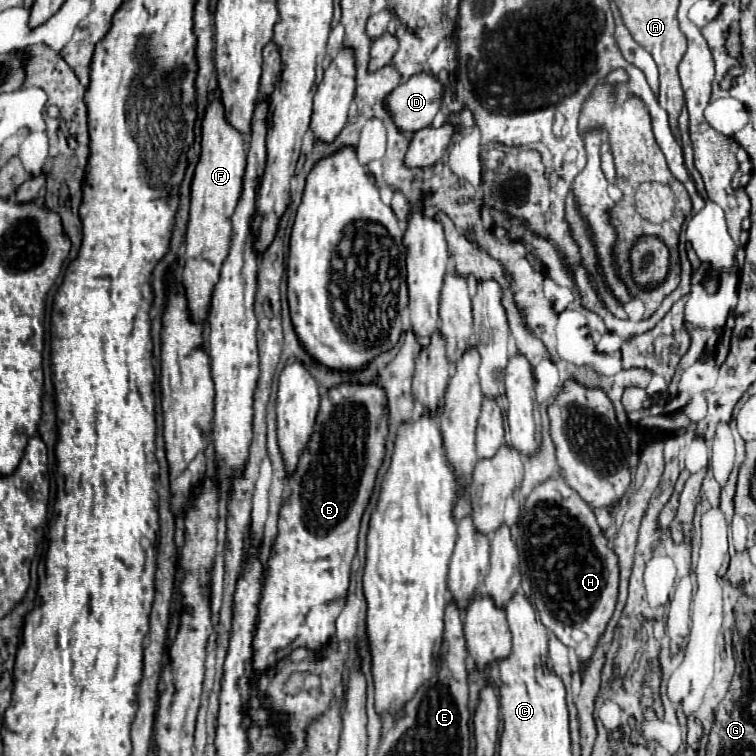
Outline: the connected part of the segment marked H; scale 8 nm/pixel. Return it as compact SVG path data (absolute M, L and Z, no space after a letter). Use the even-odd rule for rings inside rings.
M549 479L533 489L523 507L521 527L523 527L523 549L521 549L523 591L531 601L531 605L537 609L541 623L551 633L555 633L559 641L575 649L581 661L587 661L593 655L593 649L615 611L617 585L619 585L617 555L613 549L607 547L607 539L601 527L597 525L591 507L563 479Z

